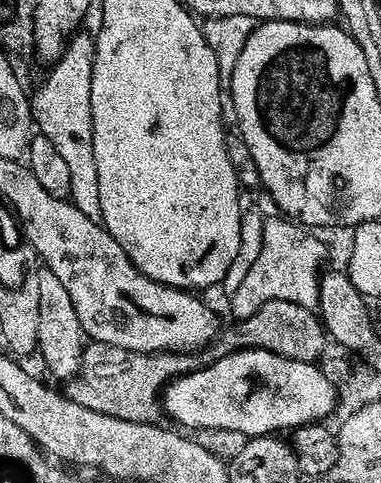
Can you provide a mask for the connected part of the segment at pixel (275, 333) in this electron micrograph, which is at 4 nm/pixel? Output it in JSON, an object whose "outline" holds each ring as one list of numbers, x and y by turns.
{"outline":[[270,301,262,305,247,321,231,324,231,329,217,338,216,351,218,357,226,357,229,353,238,353,241,349,263,349,272,351,272,355,280,355,293,361,317,362,328,344,328,336,319,316,296,303]]}

